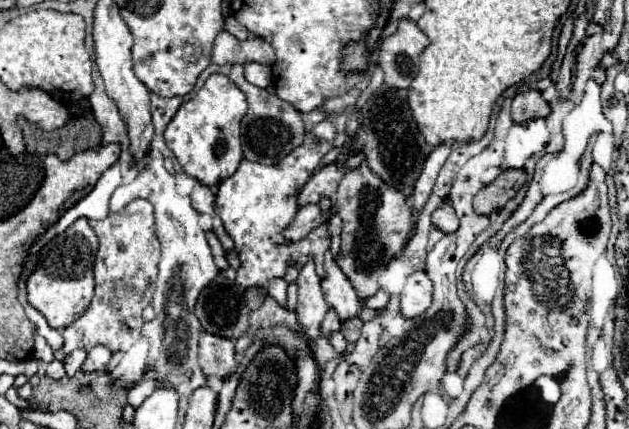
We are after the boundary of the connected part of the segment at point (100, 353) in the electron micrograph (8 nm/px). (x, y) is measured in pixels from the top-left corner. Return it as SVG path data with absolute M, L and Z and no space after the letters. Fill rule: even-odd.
M92 347L86 355L86 361L82 363L82 371L92 373L92 371L102 371L106 367L106 363L110 361L112 353L106 347Z

